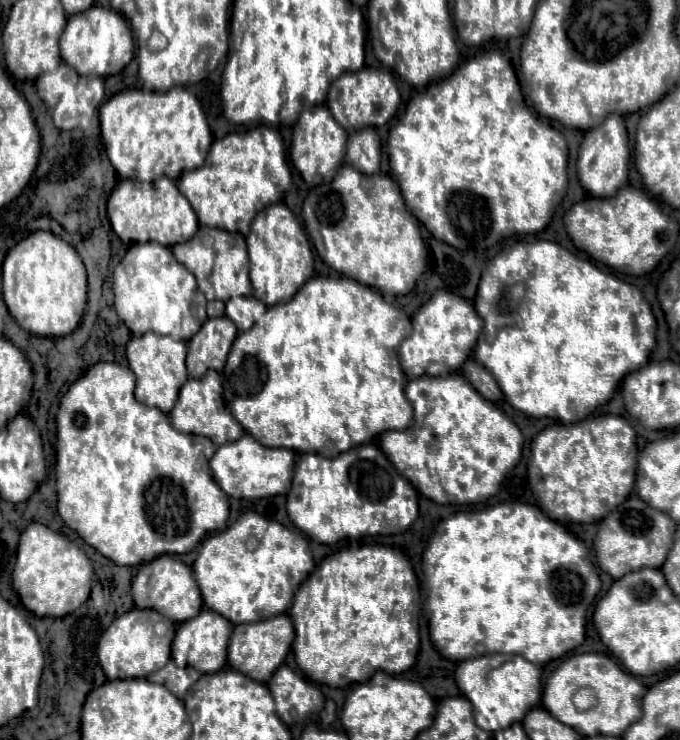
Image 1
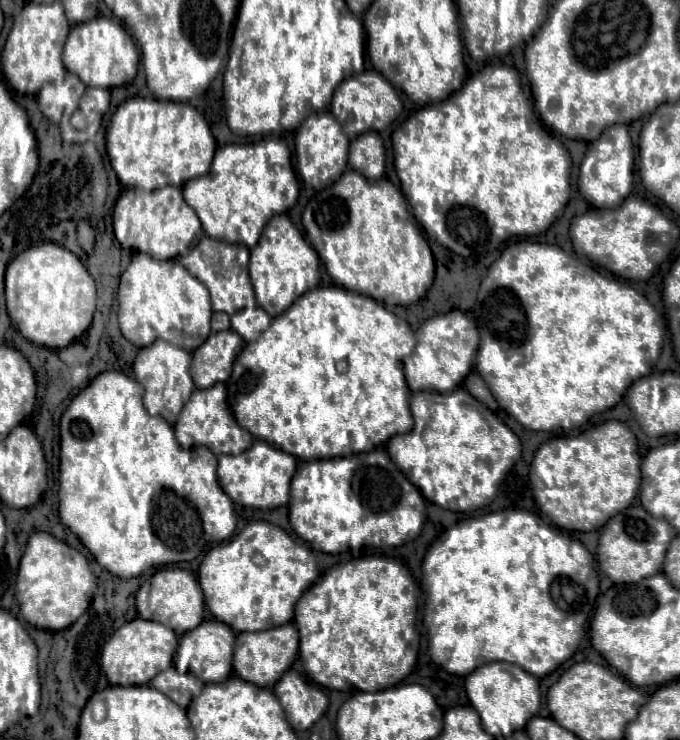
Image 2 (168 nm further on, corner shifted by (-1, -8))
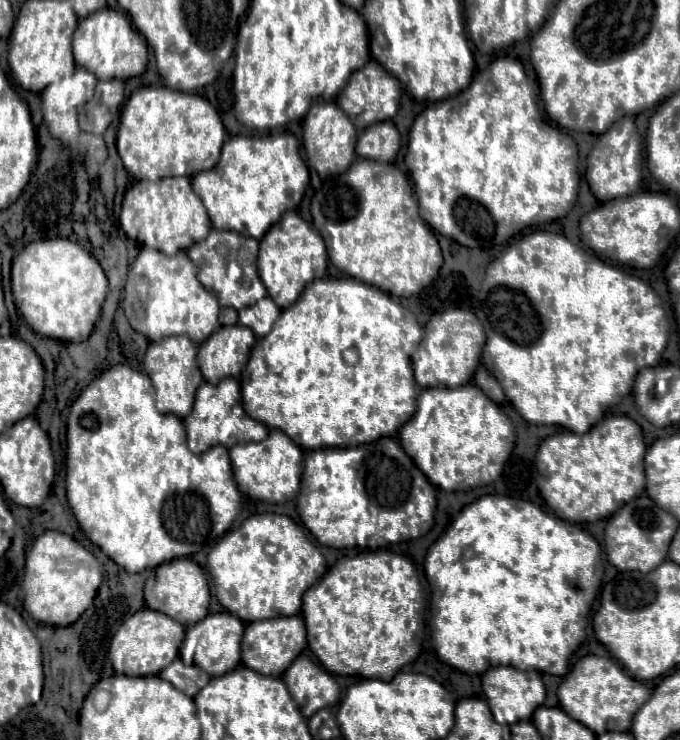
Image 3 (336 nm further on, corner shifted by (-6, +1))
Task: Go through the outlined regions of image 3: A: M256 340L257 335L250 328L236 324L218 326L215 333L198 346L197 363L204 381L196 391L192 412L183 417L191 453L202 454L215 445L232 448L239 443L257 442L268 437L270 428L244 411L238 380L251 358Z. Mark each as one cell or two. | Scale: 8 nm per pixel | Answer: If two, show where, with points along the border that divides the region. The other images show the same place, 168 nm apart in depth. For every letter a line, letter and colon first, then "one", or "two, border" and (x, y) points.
A: two, border (237, 379), (229, 375), (216, 383), (204, 381)

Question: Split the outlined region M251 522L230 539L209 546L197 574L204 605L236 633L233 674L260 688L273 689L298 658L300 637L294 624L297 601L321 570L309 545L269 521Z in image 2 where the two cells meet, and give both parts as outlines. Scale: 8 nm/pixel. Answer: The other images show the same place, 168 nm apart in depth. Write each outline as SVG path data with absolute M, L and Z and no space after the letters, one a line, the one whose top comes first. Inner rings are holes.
M257 520L230 539L209 546L197 574L206 609L235 633L292 623L297 601L321 573L309 545L269 521Z
M294 622L256 632L236 633L232 660L233 674L260 688L273 689L284 672L298 658L300 637Z

